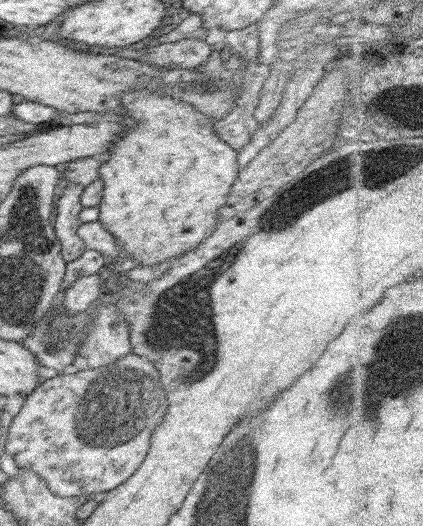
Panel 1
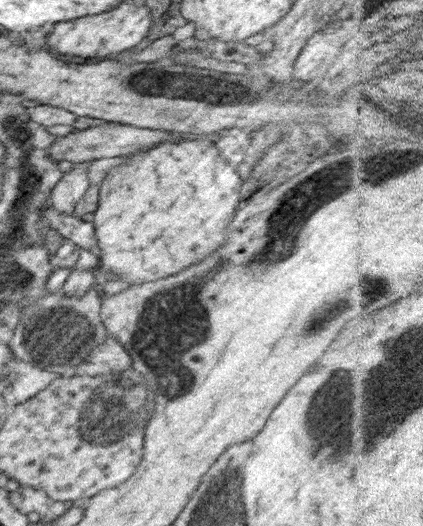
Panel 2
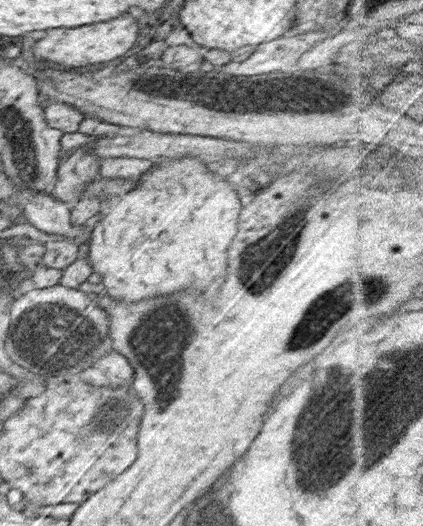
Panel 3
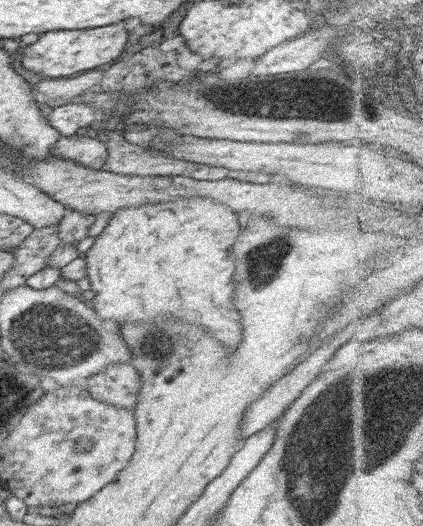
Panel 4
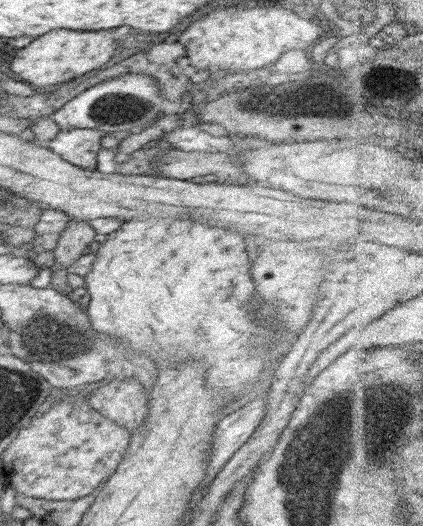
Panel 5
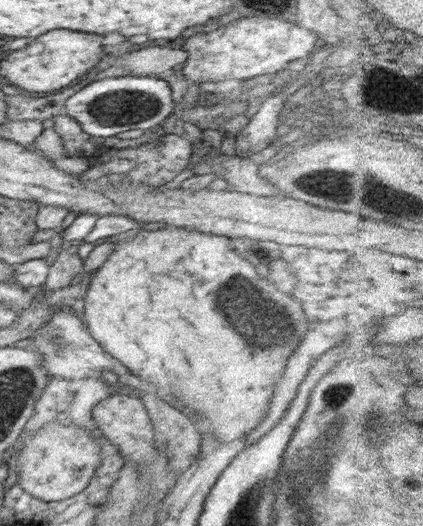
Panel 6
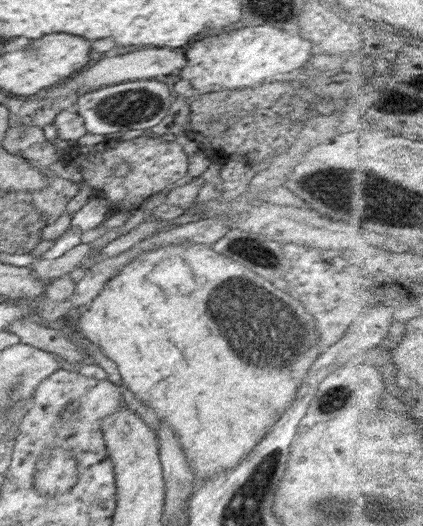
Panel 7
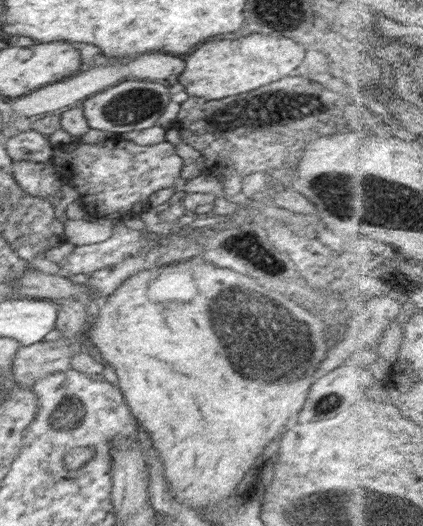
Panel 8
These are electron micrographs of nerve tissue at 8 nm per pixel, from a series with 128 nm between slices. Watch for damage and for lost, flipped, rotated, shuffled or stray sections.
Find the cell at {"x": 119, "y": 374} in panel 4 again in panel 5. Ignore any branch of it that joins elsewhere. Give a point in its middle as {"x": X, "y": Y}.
{"x": 125, "y": 401}

